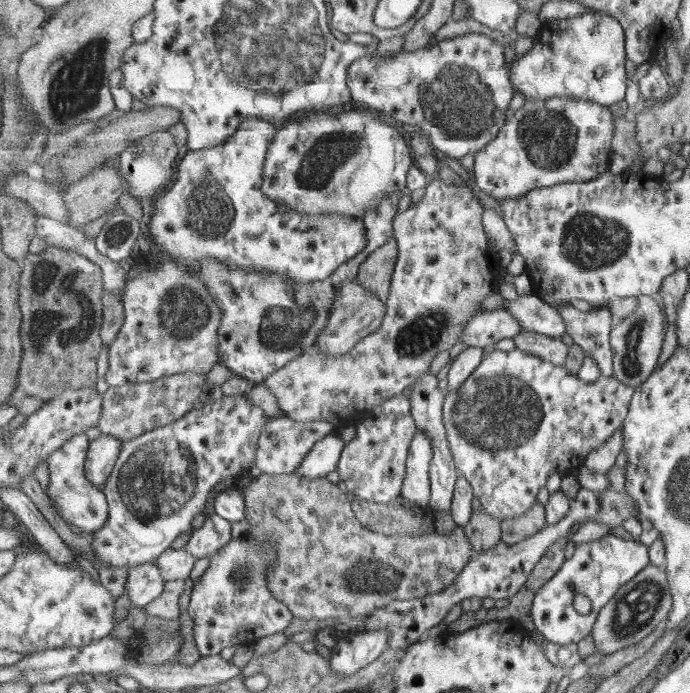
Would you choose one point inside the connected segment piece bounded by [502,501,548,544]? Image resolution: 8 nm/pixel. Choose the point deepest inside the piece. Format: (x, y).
(514, 531)

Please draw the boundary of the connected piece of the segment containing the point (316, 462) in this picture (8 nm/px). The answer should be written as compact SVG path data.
M329 434L309 452L304 464L297 470L297 474L308 479L320 479L327 474L338 471L338 465L345 451L346 443L338 434Z

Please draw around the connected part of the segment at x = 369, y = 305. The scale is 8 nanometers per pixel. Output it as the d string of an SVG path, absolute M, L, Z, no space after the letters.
M359 276L344 284L341 294L337 294L336 303L333 304L333 312L330 313L327 326L321 332L321 338L317 340L317 349L333 355L341 355L353 351L353 347L361 342L367 335L373 334L381 327L387 313L387 302L377 298L377 292L373 292L368 285L361 284Z

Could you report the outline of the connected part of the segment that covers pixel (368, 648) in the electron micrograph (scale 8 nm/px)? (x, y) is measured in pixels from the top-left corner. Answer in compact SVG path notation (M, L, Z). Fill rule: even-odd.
M365 630L353 633L350 640L336 642L330 649L332 670L343 677L357 675L389 646L389 630Z

